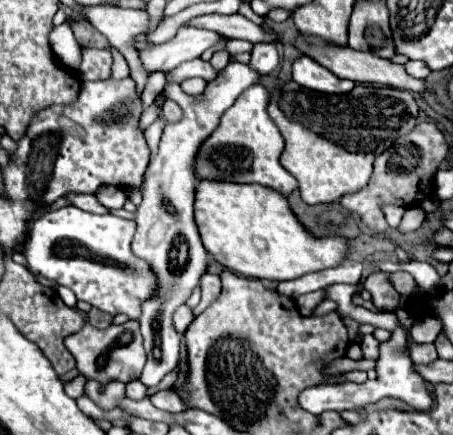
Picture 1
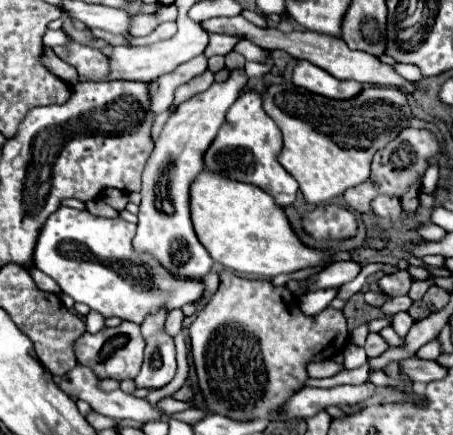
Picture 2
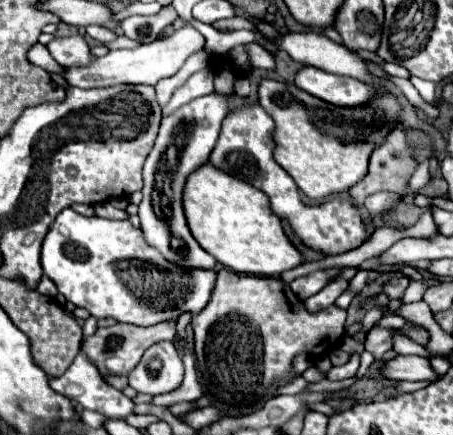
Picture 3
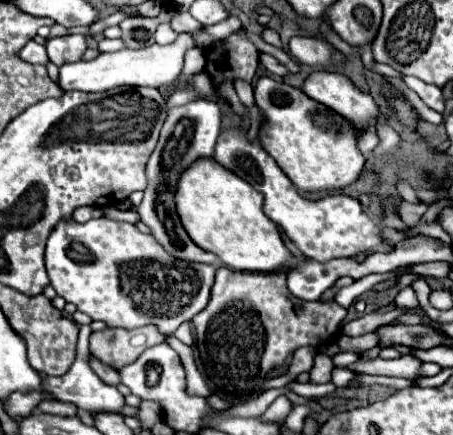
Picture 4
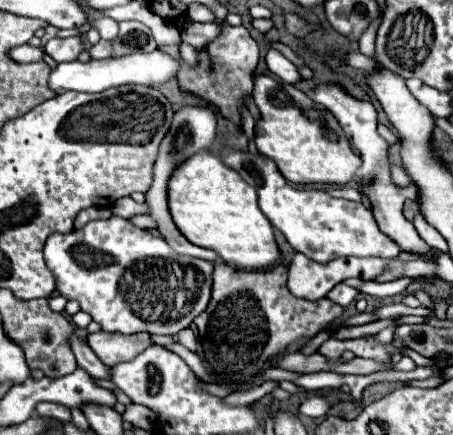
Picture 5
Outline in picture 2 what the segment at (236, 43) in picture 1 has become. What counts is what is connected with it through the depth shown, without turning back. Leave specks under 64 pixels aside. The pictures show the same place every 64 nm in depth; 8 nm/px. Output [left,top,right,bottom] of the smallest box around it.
[234,40,264,60]

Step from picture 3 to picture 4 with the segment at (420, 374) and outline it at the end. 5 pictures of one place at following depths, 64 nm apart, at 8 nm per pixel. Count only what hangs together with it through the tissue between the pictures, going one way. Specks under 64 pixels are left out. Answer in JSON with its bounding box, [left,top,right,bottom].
[348,356,422,380]

